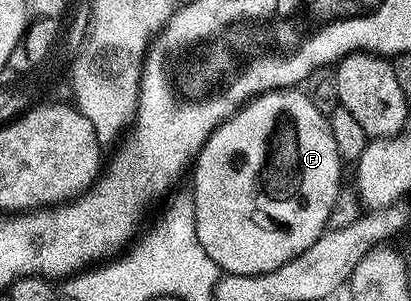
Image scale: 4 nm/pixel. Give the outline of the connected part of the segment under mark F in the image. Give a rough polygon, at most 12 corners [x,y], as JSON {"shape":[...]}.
{"shape":[[262,92],[193,166],[198,240],[267,274],[343,191],[328,115]]}

